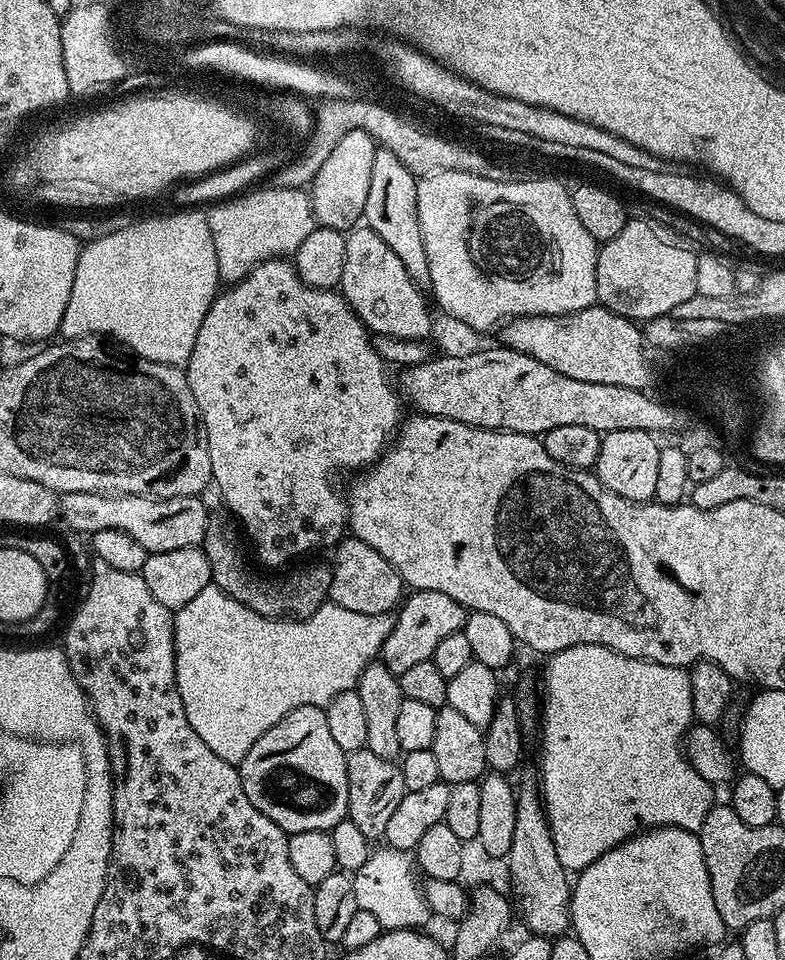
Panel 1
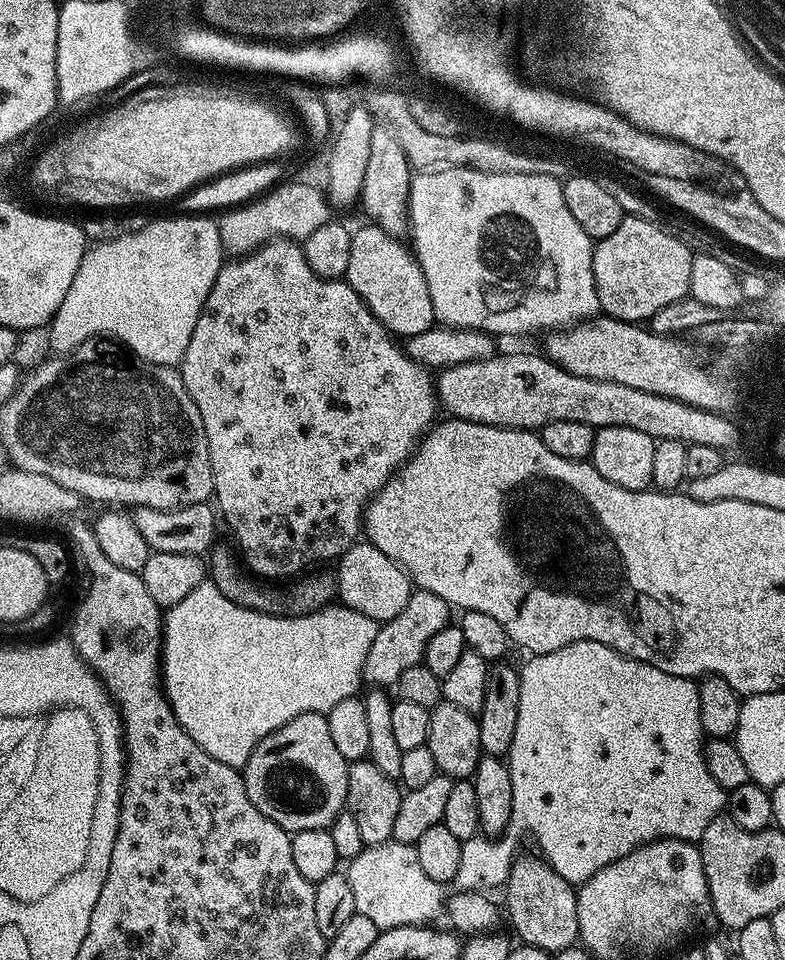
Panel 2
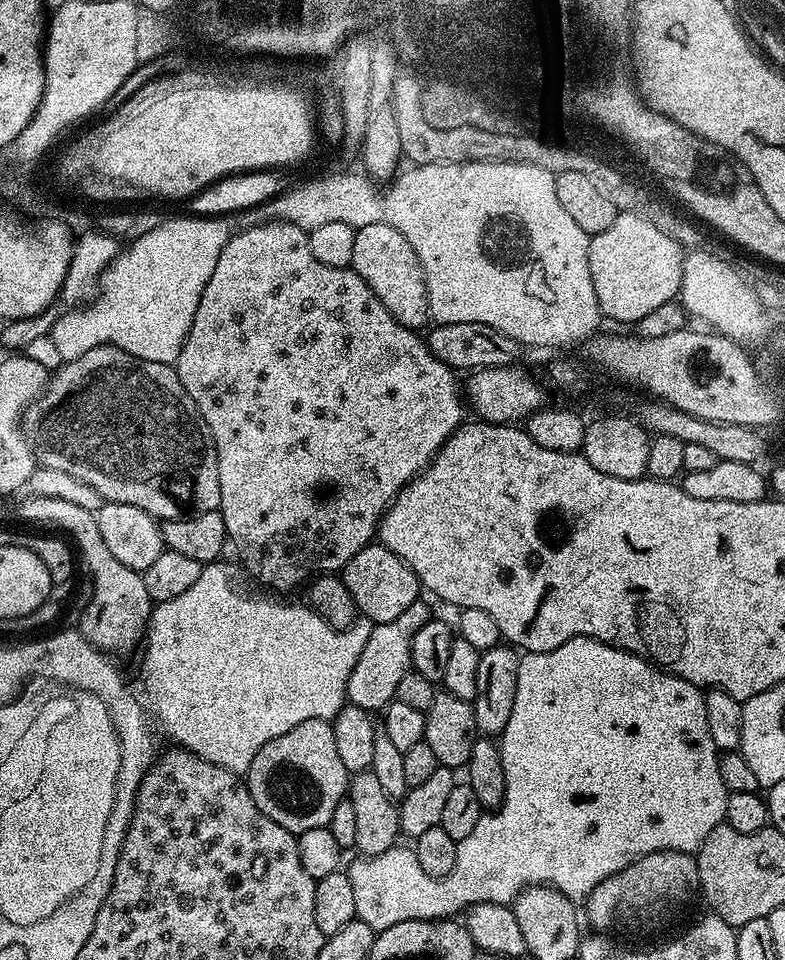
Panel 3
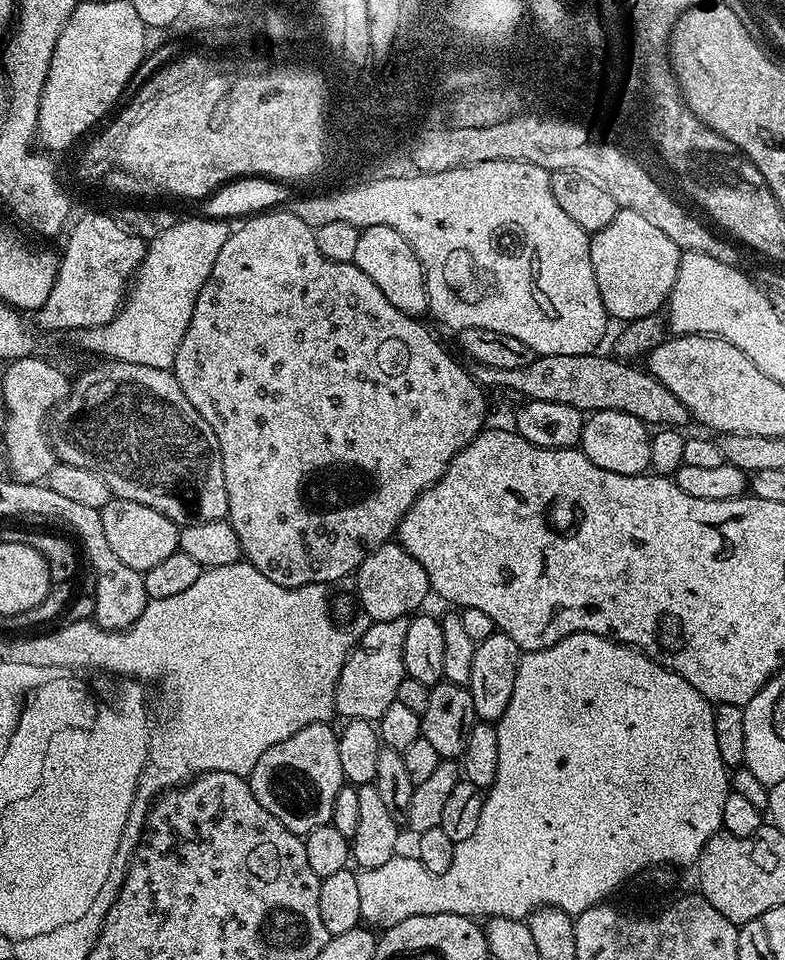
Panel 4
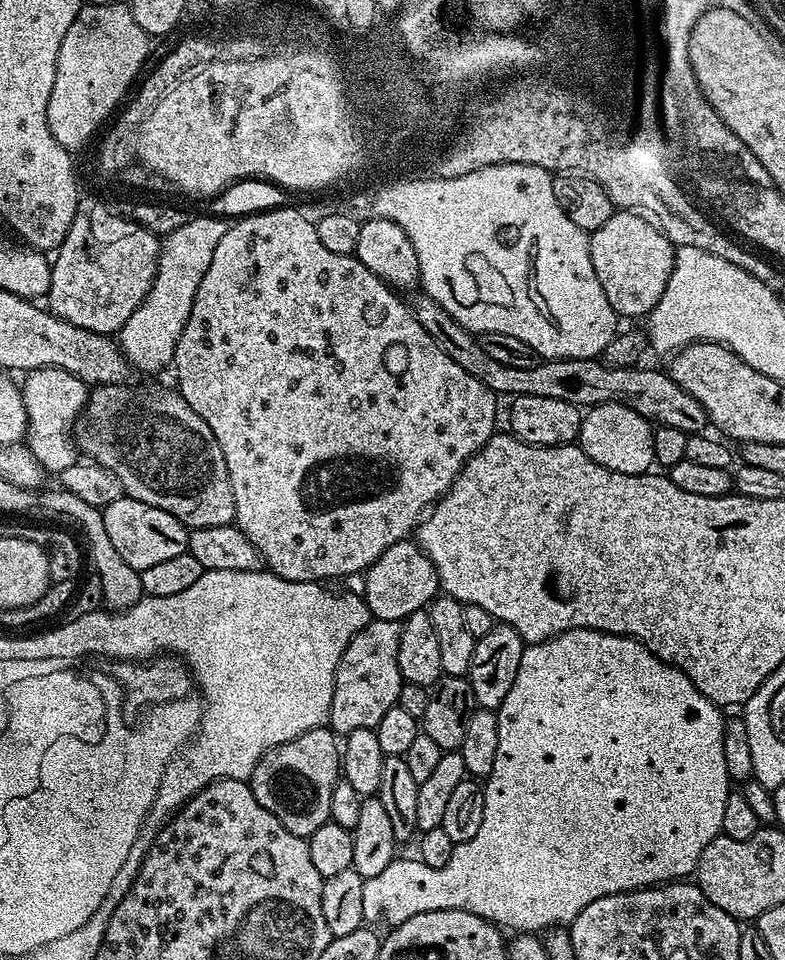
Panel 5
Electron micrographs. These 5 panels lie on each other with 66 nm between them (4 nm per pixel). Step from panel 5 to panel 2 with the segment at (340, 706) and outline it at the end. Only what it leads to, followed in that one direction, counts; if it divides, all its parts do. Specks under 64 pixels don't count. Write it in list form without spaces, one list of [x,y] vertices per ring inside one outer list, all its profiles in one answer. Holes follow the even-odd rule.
[[[413,591],[410,602],[406,602],[402,614],[380,624],[378,634],[370,645],[370,654],[366,654],[364,680],[373,680],[376,683],[373,685],[376,686],[395,686],[404,671],[423,661],[426,642],[430,642],[430,638],[434,638],[438,630],[449,624],[448,612],[450,613],[450,605],[442,598],[438,598],[438,594]]]

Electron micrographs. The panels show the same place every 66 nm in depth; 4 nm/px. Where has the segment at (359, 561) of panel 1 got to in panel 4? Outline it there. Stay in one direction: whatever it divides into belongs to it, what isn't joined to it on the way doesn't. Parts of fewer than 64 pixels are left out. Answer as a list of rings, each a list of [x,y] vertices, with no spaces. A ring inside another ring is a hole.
[[[389,542],[378,546],[356,567],[354,595],[358,608],[369,621],[397,620],[415,613],[416,608],[427,596],[430,596],[426,570],[406,551],[399,542]]]

